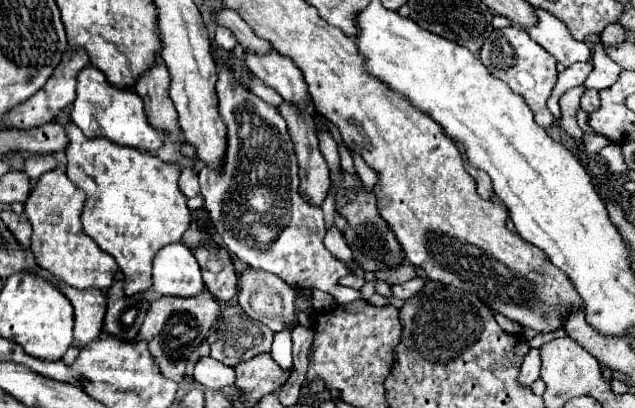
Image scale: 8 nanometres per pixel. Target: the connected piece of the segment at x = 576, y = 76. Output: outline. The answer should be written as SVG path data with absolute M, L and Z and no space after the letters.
M585 61L585 63L575 63L575 65L571 65L571 67L567 67L565 71L559 73L557 85L555 85L555 89L553 89L553 93L551 93L549 101L547 101L547 107L549 107L549 111L557 117L557 121L559 121L559 117L561 117L561 111L559 111L559 99L561 99L561 95L563 95L565 91L569 91L571 87L583 85L583 81L585 81L587 75L591 73L591 69L593 69L593 65L591 65L589 61Z

